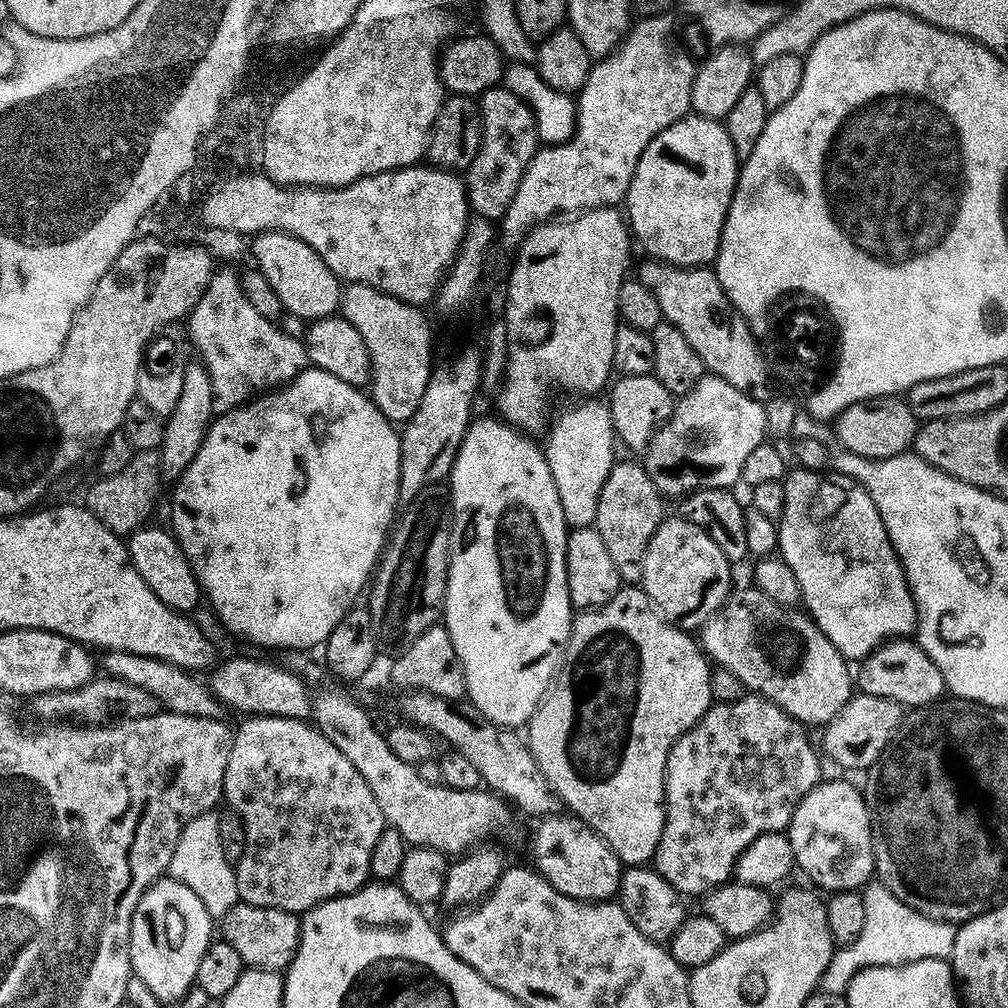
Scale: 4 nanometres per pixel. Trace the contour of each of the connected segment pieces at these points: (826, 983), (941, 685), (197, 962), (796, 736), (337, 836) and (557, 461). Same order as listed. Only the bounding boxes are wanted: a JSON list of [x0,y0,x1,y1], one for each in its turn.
[[822,882,957,994],[862,638,946,710],[132,878,214,1005],[654,694,822,898],[224,714,389,914],[546,398,618,529]]

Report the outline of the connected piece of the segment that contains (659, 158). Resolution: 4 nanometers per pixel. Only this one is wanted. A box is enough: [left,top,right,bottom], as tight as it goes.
[626,114,742,268]

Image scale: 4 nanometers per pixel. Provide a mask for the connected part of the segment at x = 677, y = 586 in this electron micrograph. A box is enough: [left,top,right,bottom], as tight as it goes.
[642,517,733,630]

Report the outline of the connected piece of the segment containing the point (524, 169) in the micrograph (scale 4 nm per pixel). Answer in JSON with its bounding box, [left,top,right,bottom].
[468,86,540,222]

